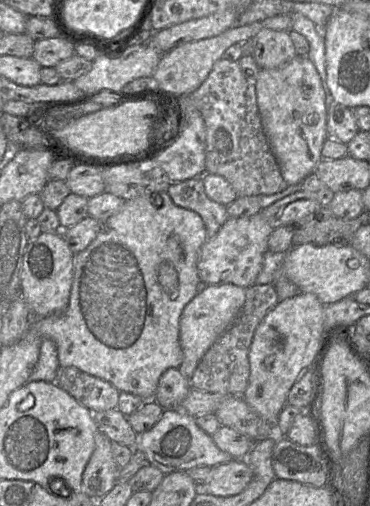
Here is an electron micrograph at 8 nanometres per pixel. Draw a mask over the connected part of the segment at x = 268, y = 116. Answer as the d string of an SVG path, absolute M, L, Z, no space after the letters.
M297 55L280 68L260 69L255 88L263 131L281 175L288 186L301 183L322 160L322 147L328 138L328 111L320 75L307 56Z

